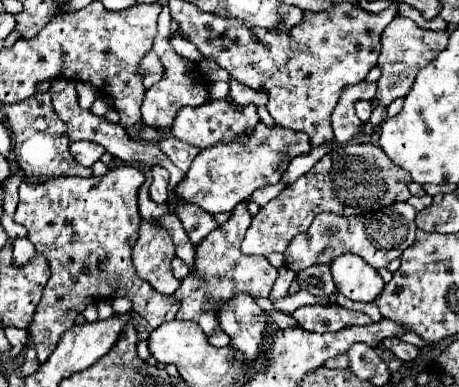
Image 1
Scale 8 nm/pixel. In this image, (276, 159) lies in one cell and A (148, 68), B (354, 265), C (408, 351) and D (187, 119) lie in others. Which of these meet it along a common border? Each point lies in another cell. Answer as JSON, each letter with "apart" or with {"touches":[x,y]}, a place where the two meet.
{"A":"apart","B":"apart","C":"apart","D":{"touches":[232,137]}}

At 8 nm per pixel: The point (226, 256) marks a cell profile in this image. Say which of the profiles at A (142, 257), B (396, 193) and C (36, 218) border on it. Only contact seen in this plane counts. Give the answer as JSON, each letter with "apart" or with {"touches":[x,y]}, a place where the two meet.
{"A":{"touches":[177,288]},"B":{"touches":[243,240]},"C":{"touches":[178,305]}}

